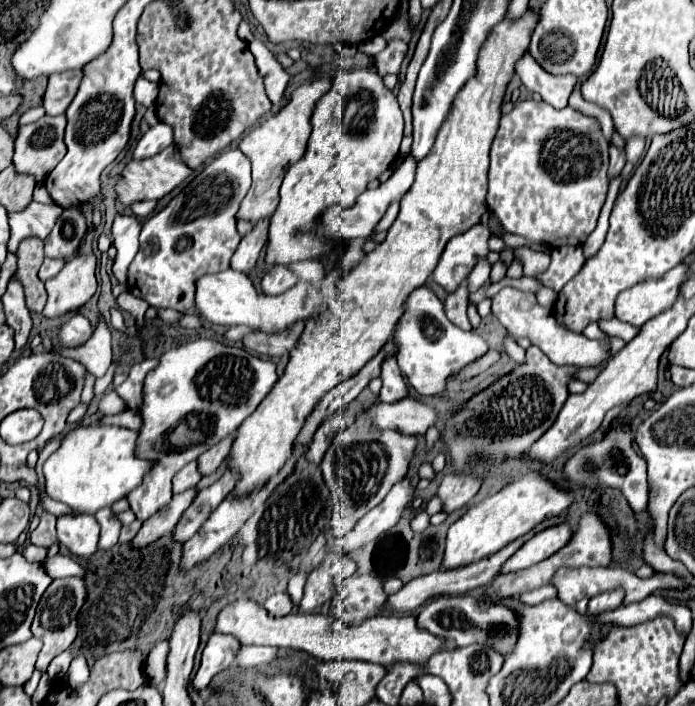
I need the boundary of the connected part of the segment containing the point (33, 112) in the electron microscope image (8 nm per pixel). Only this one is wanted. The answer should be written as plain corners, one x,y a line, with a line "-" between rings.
33,107
33,109
29,109
29,111
25,111
25,113
21,115
21,119
19,119
19,125
29,125
29,123
33,123
33,121
41,119
43,115
45,115
43,107

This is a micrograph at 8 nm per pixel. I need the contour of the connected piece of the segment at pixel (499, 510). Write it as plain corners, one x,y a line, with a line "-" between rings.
529,473
521,477
519,481
503,487
499,493
473,505
461,519
457,519
449,527
441,569
465,567
469,563
493,555
495,551
503,549
511,541
531,533
539,523
555,515
561,515
571,505
571,501
573,501
571,493
559,491
555,485
551,485
547,479
543,479
537,473

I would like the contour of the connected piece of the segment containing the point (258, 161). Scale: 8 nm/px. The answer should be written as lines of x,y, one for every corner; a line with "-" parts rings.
321,77
321,79
315,79
311,83
303,83
301,87
297,87
291,93
289,103
279,113
267,117
263,123
253,127
239,141
239,149
253,163
253,185
251,185
247,197
243,199
241,209
237,211
237,221
257,223
261,219
269,219
275,213
275,209
279,205
279,187
283,183
285,171
287,171
289,165
293,165
305,153
309,137
311,137
309,121
311,121
315,103
319,101
321,95
327,93
329,87
331,87
331,79
329,77

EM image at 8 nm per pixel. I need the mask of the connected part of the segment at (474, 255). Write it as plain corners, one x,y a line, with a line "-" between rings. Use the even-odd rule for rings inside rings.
479,223
469,231
449,239
435,271
431,273
431,279
439,283
447,293
453,293
463,283
475,261
489,253
489,235
491,231

